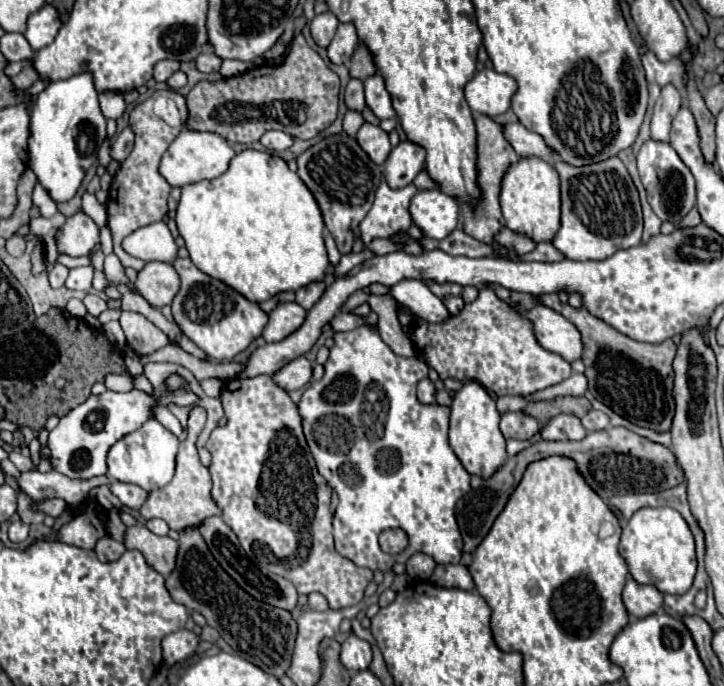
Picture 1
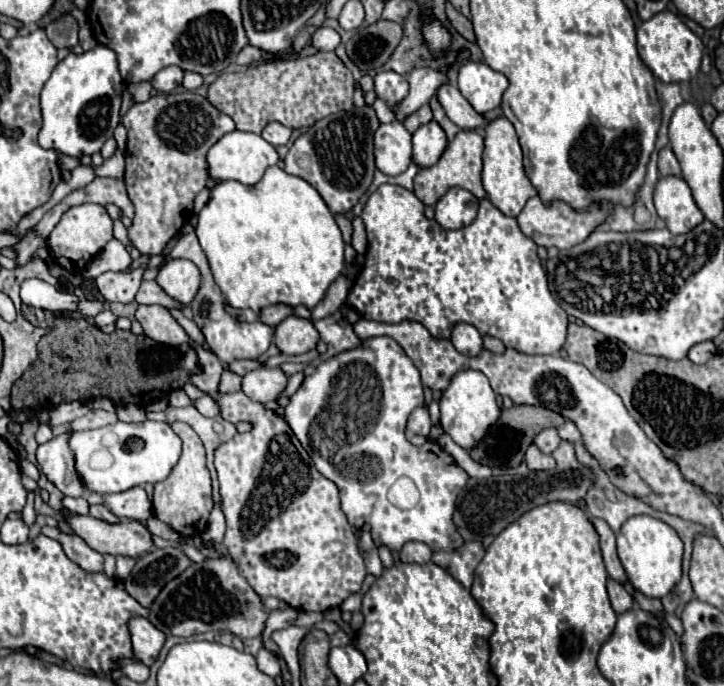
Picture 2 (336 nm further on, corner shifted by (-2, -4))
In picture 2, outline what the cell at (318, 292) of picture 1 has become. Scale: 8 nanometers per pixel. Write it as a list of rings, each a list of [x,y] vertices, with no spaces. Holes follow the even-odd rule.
[[[267,306],[259,312],[259,322],[267,326],[277,326],[281,320],[285,320],[291,314],[289,306]]]

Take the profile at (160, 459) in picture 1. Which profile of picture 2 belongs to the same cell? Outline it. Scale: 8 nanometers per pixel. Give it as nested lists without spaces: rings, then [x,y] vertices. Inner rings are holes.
[[[145,420],[141,424],[117,422],[83,432],[71,430],[67,446],[75,456],[75,472],[85,490],[97,494],[123,492],[133,486],[143,486],[147,482],[161,482],[163,478],[167,478],[181,454],[179,436],[171,430],[171,426],[151,420]]]

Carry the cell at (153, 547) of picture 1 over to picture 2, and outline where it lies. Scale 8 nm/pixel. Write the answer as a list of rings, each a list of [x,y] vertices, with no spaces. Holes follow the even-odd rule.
[[[71,514],[65,516],[65,522],[71,530],[83,538],[93,550],[113,556],[131,556],[139,558],[153,548],[151,534],[147,528],[139,526],[135,520],[123,520],[119,524],[109,524],[93,516]]]

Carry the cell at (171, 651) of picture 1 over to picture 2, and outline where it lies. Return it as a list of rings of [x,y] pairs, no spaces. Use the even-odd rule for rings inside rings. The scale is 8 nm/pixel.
[[[131,616],[127,620],[127,630],[131,634],[133,658],[145,666],[151,666],[159,656],[165,634],[159,634],[159,630],[155,630],[155,626],[151,626],[151,622],[147,622],[143,616]]]

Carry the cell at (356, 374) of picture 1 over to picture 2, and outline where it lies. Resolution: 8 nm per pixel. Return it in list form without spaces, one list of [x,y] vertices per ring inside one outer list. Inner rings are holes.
[[[371,338],[371,342],[361,342],[359,348],[341,352],[321,362],[289,398],[285,422],[311,456],[315,468],[337,484],[341,492],[341,508],[349,524],[357,528],[369,524],[377,546],[385,544],[389,550],[399,552],[403,542],[419,540],[433,550],[451,550],[451,546],[463,544],[463,538],[459,536],[451,516],[457,494],[463,490],[469,476],[437,444],[433,444],[431,450],[409,444],[405,438],[405,422],[411,410],[417,406],[423,406],[423,384],[415,364],[407,358],[407,354],[403,354],[403,350],[399,350],[399,346],[395,346],[395,342],[391,342],[391,338]],[[401,476],[407,476],[419,492],[419,502],[409,510],[395,508],[387,500],[387,490]]]

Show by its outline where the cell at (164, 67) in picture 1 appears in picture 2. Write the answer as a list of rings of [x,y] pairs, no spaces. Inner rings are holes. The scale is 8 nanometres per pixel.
[[[167,66],[167,68],[159,70],[159,74],[155,74],[155,78],[151,80],[153,88],[163,94],[169,94],[181,82],[183,82],[183,70],[179,66]]]

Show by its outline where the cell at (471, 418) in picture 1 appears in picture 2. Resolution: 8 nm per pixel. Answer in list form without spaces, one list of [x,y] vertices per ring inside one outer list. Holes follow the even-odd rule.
[[[461,370],[457,372],[449,386],[443,390],[443,396],[439,400],[441,408],[441,426],[445,434],[449,434],[461,448],[471,448],[483,434],[487,432],[487,426],[495,424],[495,418],[499,418],[499,406],[495,400],[495,392],[487,380],[487,376],[479,370]]]

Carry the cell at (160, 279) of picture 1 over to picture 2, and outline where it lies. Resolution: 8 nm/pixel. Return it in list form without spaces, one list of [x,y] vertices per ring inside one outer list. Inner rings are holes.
[[[167,260],[157,274],[157,282],[171,298],[189,304],[201,286],[201,272],[191,260]]]

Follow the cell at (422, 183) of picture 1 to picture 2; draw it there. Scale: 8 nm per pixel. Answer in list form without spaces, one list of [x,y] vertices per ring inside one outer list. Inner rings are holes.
[[[461,130],[455,140],[449,142],[441,160],[429,168],[421,168],[415,176],[415,196],[423,204],[435,204],[449,188],[459,186],[473,192],[479,200],[485,198],[485,188],[481,184],[481,154],[483,154],[483,136],[475,130]]]

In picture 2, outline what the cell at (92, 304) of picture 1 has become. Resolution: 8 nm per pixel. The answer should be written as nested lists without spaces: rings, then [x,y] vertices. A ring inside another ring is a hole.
[[[29,278],[21,284],[21,302],[33,308],[41,308],[41,310],[51,310],[51,312],[59,312],[59,310],[75,310],[75,302],[77,296],[69,294],[69,292],[61,292],[55,286],[51,286],[45,280],[39,278]]]

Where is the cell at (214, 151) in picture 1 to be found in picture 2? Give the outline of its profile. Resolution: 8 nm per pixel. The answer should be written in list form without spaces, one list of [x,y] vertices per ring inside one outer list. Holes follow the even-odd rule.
[[[233,130],[233,132],[225,134],[209,150],[207,162],[209,162],[209,176],[211,178],[217,178],[217,180],[237,180],[237,182],[243,182],[243,184],[257,184],[263,178],[263,174],[265,174],[265,170],[269,166],[283,168],[283,160],[279,158],[275,146],[271,146],[259,134],[241,132],[241,130]]]

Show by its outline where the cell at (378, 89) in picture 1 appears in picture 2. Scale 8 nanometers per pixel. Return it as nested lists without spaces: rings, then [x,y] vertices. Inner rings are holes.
[[[393,70],[377,72],[375,74],[375,92],[379,98],[383,98],[387,102],[389,108],[395,108],[397,102],[401,102],[409,92],[407,76],[397,74]]]

